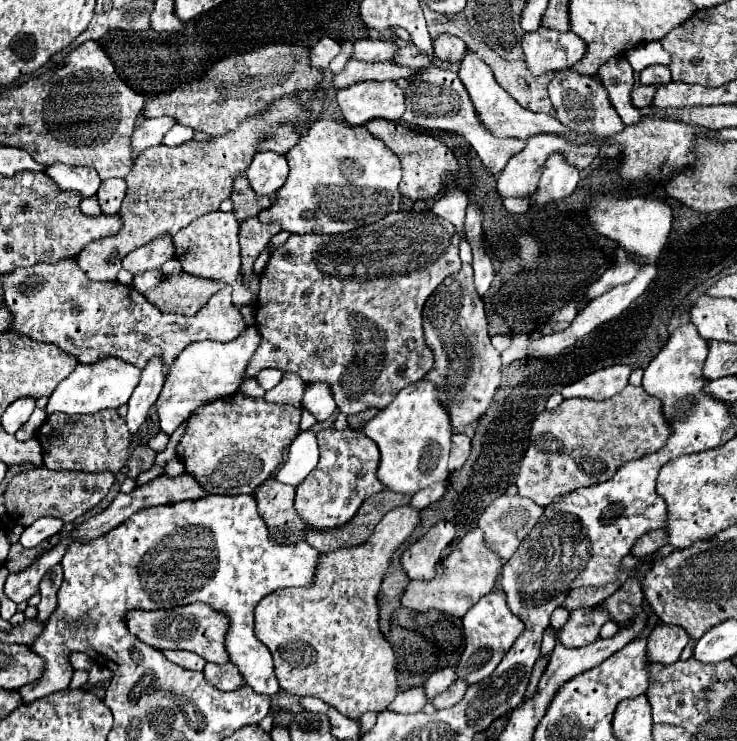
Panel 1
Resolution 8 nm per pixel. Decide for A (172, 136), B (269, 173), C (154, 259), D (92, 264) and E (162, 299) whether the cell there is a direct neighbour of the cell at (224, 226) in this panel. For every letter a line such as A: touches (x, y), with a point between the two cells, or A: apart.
A: apart
B: apart
C: touches (174, 245)
D: touches (195, 219)
E: touches (201, 278)

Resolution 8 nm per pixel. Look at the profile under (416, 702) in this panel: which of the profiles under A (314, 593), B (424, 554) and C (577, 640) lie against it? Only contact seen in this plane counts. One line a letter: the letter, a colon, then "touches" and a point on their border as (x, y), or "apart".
A: touches (393, 699)
B: apart
C: apart

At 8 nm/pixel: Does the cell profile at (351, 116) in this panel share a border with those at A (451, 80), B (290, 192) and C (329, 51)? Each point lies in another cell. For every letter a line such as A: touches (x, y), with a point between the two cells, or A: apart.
A: touches (405, 103)
B: touches (350, 123)
C: apart

